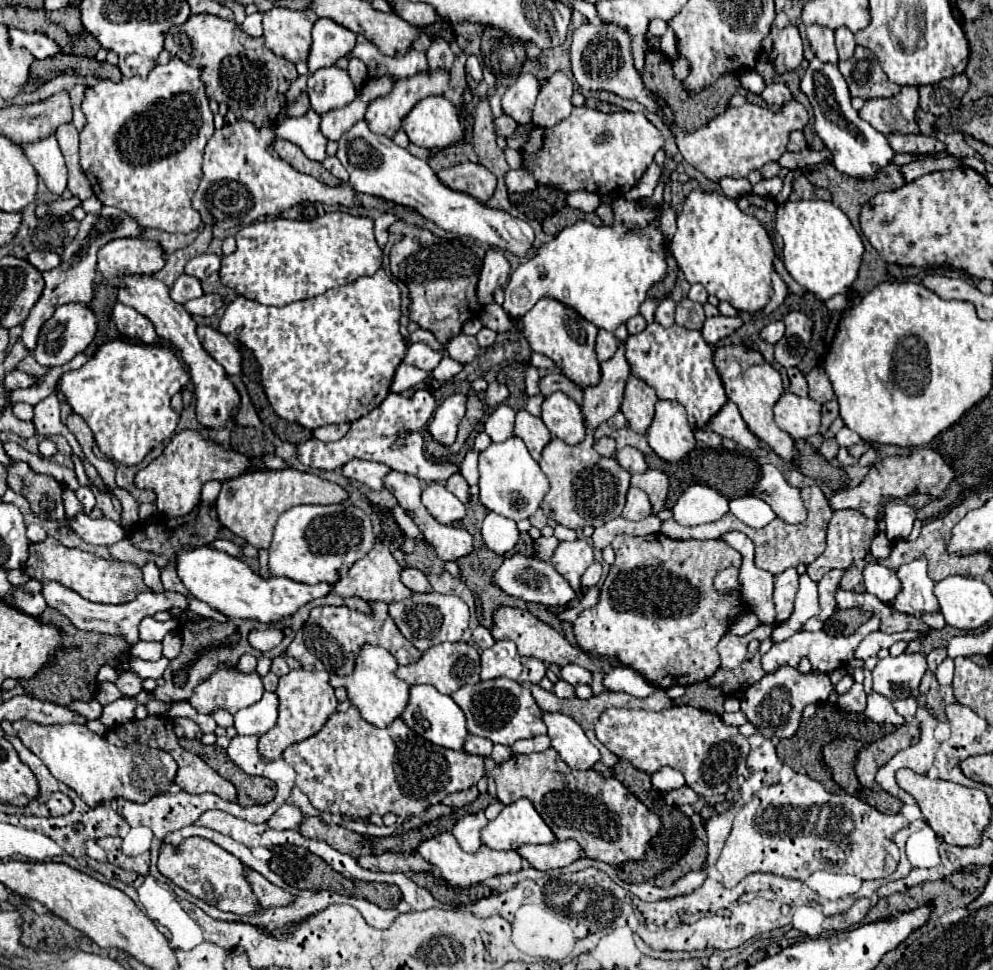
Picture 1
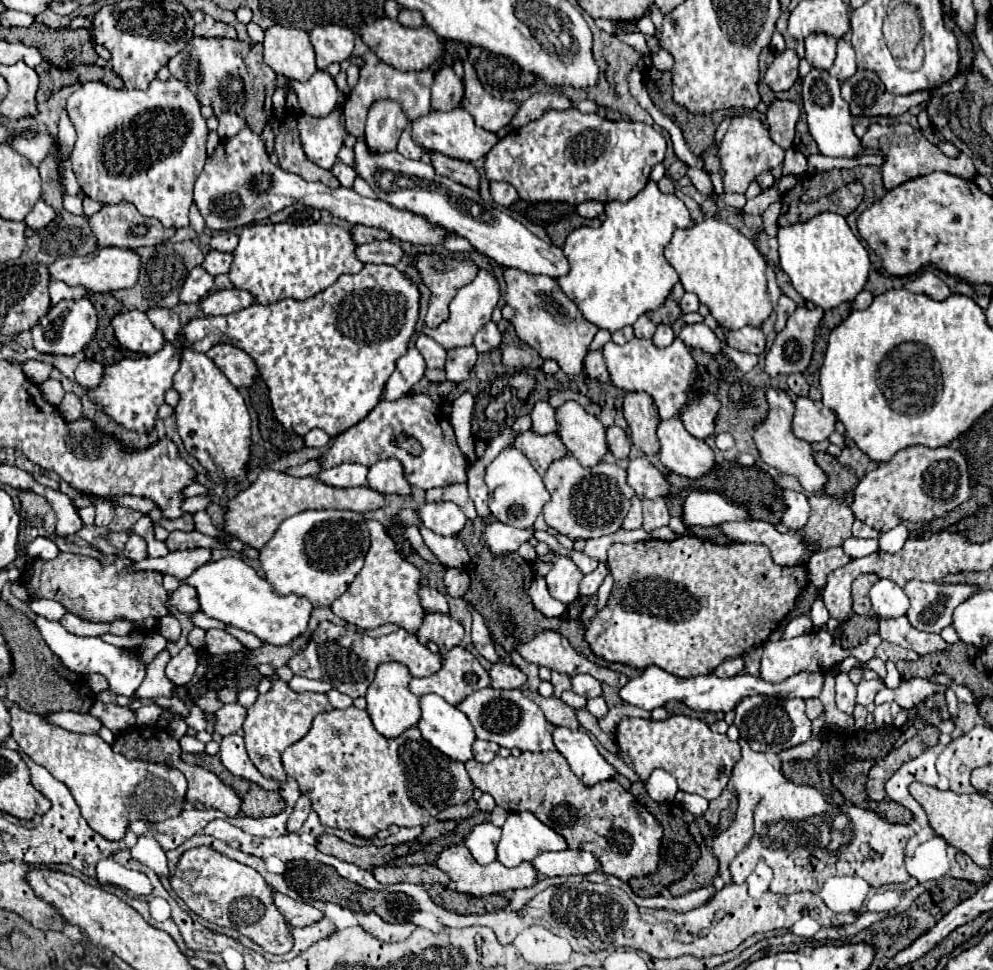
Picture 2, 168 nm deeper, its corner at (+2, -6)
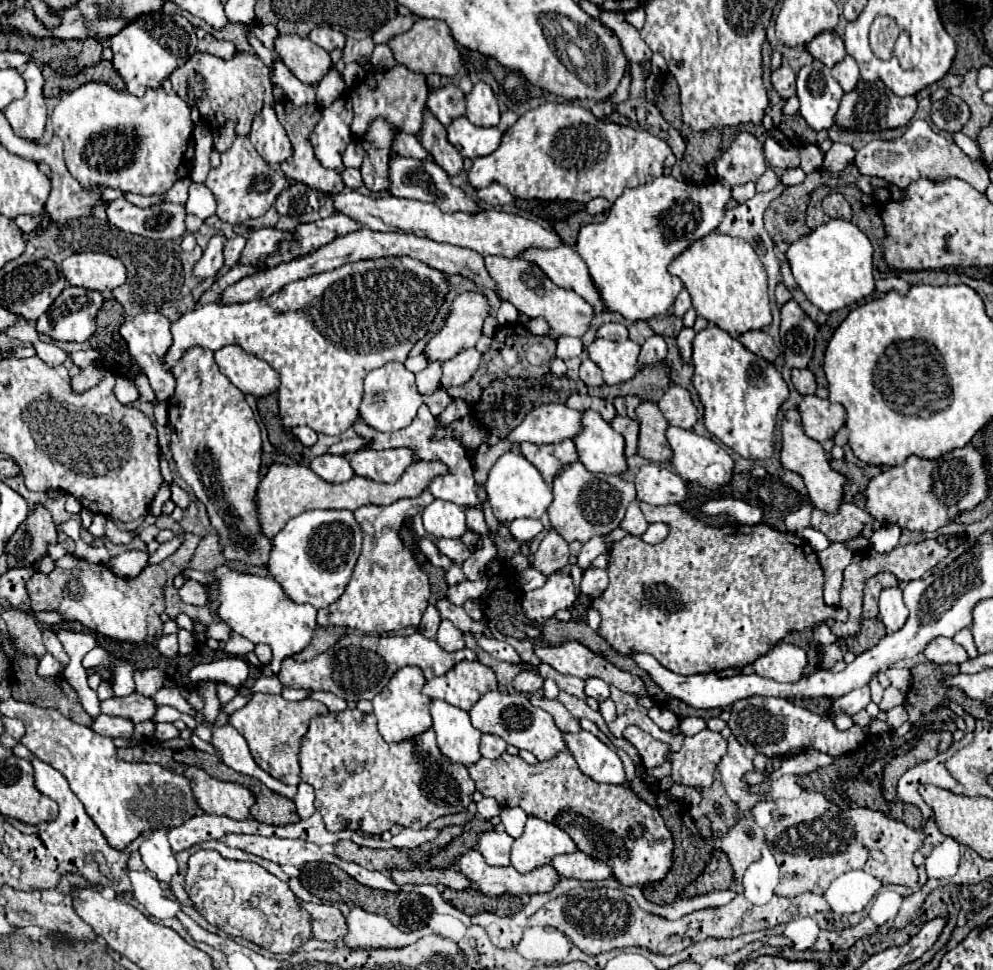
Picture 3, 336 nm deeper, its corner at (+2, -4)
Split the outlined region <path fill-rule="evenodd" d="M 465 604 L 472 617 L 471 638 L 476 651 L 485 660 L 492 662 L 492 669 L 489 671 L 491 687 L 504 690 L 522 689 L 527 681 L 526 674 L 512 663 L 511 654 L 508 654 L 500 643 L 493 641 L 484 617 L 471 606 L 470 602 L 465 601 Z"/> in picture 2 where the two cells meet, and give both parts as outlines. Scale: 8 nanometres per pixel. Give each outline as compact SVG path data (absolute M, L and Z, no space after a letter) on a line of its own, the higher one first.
M465 601L465 604L472 617L471 638L476 647L476 651L478 651L485 660L492 662L492 665L501 662L500 655L497 654L495 650L495 641L493 641L493 637L491 637L484 617L471 606L470 602Z
M495 643L495 650L500 655L501 662L492 665L489 671L491 687L504 690L522 689L527 681L526 674L512 663L511 654L500 643Z

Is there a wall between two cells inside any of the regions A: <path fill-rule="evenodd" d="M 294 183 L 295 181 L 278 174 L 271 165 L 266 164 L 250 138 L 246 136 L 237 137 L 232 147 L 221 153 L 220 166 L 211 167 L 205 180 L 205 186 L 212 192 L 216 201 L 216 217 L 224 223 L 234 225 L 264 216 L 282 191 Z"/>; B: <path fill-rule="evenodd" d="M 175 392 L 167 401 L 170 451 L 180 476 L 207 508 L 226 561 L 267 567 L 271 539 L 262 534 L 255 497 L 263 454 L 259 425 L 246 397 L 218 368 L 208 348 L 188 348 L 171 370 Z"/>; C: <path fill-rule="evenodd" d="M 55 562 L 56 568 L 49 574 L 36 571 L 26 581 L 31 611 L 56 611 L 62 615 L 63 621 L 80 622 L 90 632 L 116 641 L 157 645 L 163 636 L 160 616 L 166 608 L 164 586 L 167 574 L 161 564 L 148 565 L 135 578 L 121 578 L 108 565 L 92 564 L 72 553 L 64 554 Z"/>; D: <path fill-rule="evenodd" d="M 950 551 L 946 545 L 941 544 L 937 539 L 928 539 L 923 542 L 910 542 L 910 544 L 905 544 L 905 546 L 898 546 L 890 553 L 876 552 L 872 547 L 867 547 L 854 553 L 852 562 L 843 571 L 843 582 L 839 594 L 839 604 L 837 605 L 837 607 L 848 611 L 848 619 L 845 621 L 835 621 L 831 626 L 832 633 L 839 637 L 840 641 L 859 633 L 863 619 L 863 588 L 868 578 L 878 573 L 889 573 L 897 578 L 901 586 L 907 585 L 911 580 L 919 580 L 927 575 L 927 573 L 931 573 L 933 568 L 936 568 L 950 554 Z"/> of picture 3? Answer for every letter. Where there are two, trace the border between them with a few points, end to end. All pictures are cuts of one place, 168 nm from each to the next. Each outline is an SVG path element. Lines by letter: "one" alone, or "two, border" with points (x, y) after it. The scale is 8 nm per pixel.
A: one
B: one
C: one
D: one

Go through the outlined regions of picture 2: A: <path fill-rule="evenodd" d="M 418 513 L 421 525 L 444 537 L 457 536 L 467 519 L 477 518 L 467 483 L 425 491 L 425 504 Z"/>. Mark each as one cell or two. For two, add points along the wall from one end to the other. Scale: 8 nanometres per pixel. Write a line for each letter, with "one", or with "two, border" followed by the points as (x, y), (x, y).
A: two, border (425, 503), (441, 500), (452, 501), (467, 518)

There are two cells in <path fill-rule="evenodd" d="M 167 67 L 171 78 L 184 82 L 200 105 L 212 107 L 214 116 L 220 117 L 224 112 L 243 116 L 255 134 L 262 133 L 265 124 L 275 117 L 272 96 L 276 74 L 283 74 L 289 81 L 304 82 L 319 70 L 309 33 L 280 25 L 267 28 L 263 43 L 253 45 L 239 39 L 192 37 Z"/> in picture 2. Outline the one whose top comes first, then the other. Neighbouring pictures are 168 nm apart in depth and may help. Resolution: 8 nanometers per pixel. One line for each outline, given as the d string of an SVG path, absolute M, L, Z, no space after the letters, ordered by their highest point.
M280 25L267 28L263 58L276 74L283 74L289 81L304 82L319 70L309 33L297 28Z
M192 37L187 46L169 60L171 78L184 82L200 105L211 106L213 115L233 112L246 119L247 127L262 133L265 124L275 117L272 96L276 90L276 72L266 65L263 43L253 45L239 39Z

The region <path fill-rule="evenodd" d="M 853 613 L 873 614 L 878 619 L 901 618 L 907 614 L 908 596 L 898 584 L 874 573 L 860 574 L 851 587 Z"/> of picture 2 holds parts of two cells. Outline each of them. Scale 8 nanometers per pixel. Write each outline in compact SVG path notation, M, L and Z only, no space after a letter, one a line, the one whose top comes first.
M874 573L860 574L854 579L851 587L853 601L853 613L859 616L872 614L869 590L878 582L880 578Z
M880 578L869 590L872 614L878 619L901 618L907 614L909 607L908 596L898 584Z

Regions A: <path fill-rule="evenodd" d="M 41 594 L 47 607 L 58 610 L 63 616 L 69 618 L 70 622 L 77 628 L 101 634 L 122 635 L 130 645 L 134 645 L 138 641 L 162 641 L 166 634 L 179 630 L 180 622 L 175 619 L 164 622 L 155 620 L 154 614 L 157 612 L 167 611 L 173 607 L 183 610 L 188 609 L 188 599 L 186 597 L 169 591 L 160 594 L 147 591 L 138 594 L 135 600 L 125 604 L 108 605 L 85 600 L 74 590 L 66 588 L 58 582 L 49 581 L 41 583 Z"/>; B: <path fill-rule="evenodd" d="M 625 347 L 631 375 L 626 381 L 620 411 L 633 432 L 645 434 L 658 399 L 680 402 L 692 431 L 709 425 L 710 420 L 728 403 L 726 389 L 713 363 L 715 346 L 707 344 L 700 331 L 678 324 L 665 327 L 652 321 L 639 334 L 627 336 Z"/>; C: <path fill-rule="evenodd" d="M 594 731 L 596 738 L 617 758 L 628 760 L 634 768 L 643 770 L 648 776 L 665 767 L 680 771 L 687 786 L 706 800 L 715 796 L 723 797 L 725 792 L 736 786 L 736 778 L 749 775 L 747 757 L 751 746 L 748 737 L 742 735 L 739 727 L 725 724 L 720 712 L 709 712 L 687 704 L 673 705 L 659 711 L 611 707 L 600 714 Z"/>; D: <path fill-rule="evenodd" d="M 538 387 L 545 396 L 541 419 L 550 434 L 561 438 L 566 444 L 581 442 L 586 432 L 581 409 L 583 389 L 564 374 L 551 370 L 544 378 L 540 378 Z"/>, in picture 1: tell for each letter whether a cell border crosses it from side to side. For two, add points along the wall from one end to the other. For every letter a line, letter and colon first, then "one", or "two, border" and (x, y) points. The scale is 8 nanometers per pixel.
A: two, border (153, 617), (146, 616), (137, 625), (140, 640)
B: two, border (631, 375), (633, 374), (643, 379), (659, 398)
C: one
D: two, border (545, 397), (553, 391), (561, 391), (580, 405)

